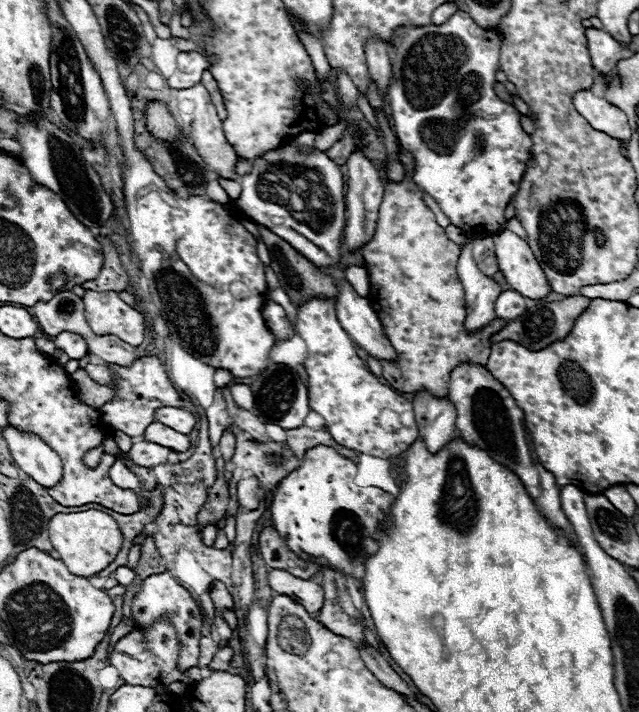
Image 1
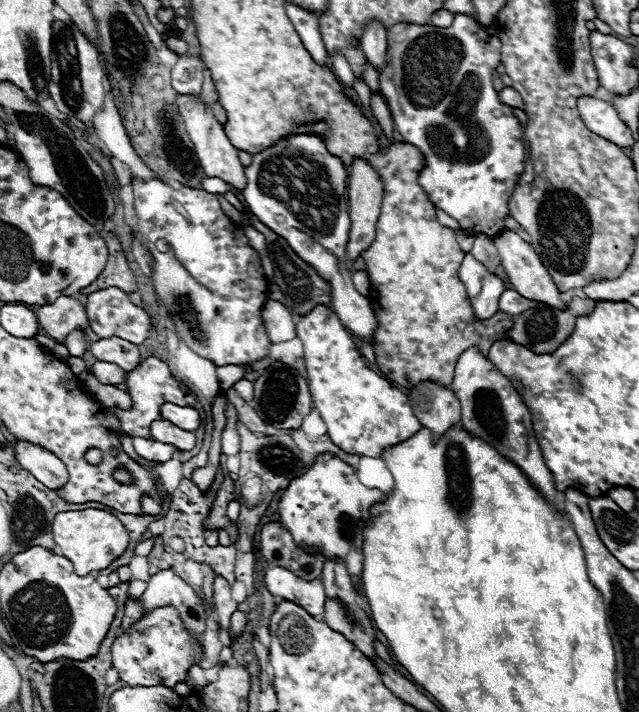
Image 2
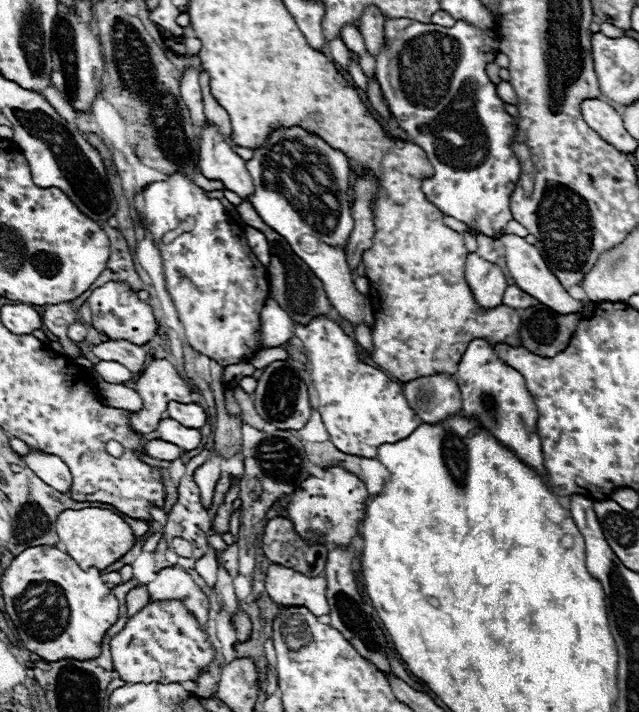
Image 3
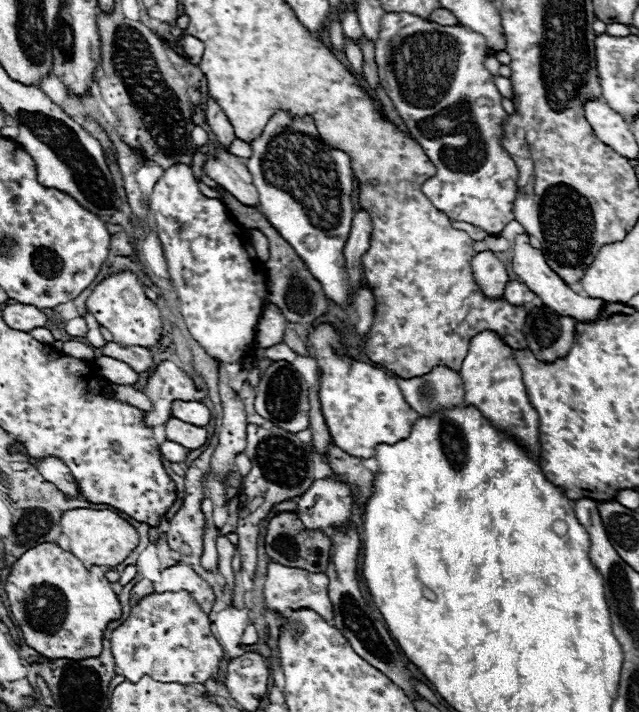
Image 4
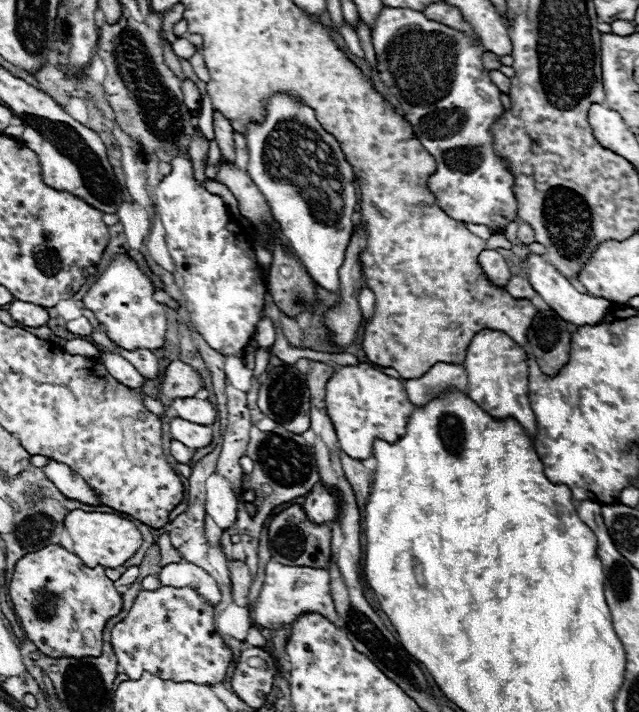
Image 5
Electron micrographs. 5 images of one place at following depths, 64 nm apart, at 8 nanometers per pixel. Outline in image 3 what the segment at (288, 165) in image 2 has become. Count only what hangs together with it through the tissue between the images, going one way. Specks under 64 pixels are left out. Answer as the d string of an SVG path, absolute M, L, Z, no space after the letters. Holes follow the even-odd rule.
M294 126L272 132L264 146L254 150L252 160L246 162L246 170L254 184L254 194L248 196L248 202L256 208L264 224L268 224L274 232L280 232L292 250L322 280L328 300L344 320L352 326L372 326L372 308L366 298L356 292L344 254L354 224L348 192L350 166L346 156L332 150L324 140L320 140L320 136Z

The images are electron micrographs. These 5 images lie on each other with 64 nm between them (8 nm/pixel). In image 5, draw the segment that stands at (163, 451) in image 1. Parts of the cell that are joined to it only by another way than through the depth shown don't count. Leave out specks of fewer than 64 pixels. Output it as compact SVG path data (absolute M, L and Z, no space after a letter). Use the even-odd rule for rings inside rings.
M172 440L172 442L170 442L170 456L172 456L176 462L188 464L190 458L192 458L192 454L194 454L194 450L188 448L188 446L184 446L182 442L178 442L178 440Z

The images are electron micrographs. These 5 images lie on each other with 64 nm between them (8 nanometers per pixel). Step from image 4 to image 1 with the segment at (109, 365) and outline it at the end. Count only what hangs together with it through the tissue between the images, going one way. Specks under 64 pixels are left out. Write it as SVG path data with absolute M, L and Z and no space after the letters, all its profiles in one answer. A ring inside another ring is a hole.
M86 364L86 374L94 380L94 382L98 382L98 384L110 384L112 382L112 376L110 376L110 370L106 368L106 366L100 366L100 364Z

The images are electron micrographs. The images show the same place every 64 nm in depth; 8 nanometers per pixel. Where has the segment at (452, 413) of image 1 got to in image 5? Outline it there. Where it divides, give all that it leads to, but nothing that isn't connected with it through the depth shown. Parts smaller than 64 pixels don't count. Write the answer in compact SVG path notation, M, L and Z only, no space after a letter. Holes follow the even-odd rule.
M438 362L424 376L414 378L414 380L402 380L402 384L404 384L408 400L414 406L422 408L424 404L438 398L450 388L464 392L468 386L468 378L466 378L466 370L462 364L456 366L456 364Z

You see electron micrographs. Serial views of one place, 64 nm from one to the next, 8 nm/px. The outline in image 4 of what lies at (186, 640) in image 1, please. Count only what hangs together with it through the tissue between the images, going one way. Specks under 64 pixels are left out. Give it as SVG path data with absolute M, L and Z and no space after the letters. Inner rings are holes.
M176 564L162 570L162 578L154 582L154 592L180 592L186 590L202 608L204 614L210 614L214 604L214 594L210 586L186 564Z

